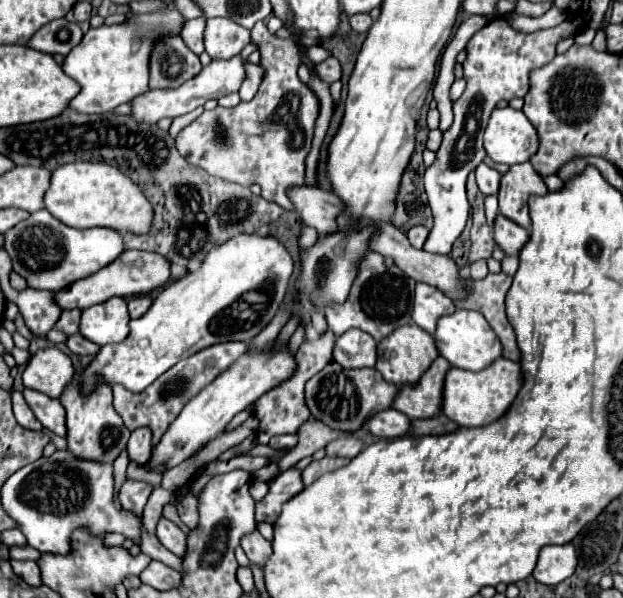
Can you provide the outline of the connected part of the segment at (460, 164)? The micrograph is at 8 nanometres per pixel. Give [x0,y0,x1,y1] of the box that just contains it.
[423,16,583,254]

